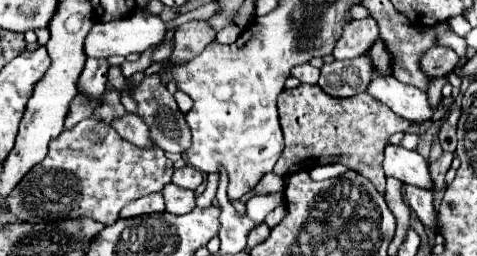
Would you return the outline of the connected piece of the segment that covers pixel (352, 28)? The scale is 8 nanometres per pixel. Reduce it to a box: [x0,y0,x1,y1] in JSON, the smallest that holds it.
[332,16,380,60]

